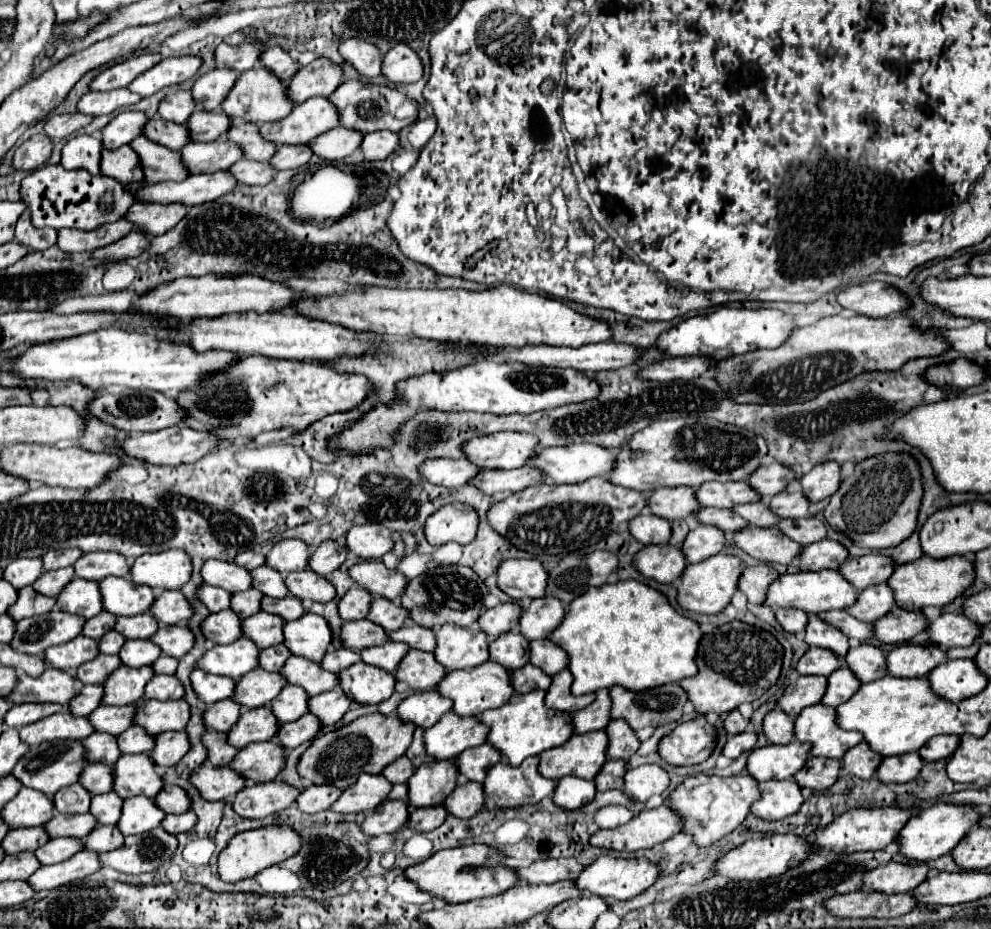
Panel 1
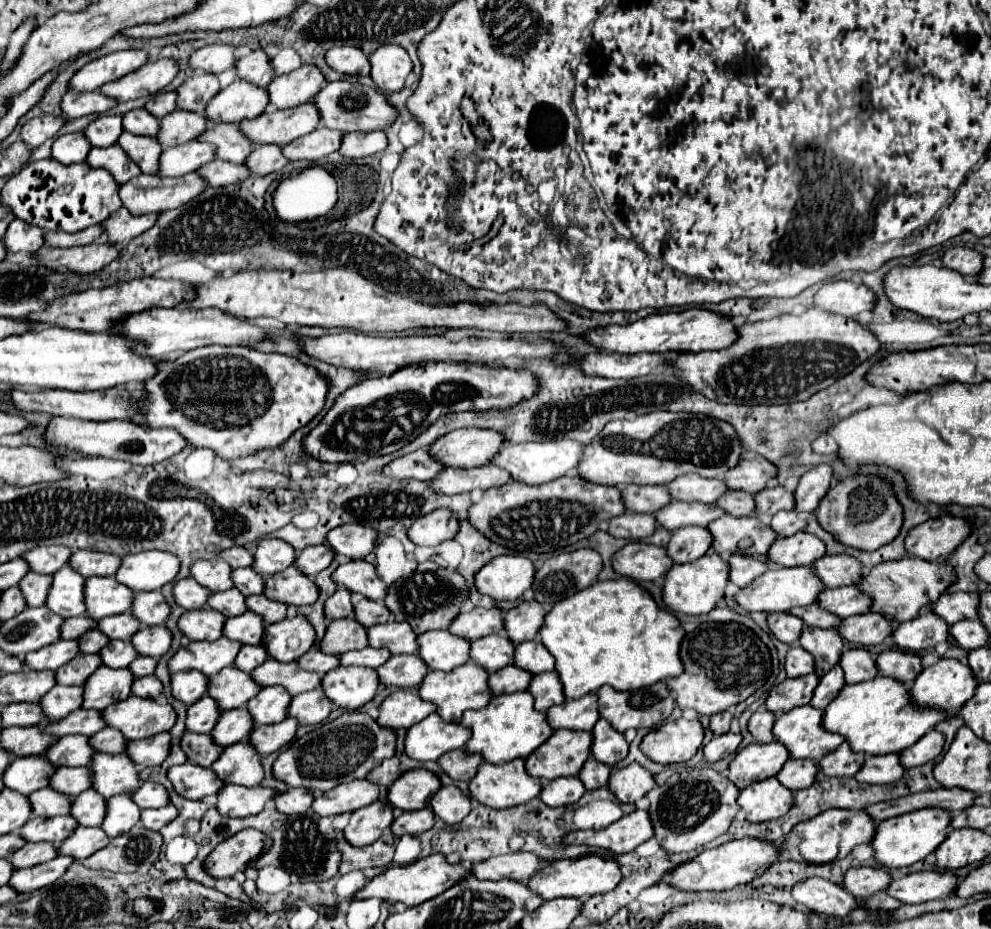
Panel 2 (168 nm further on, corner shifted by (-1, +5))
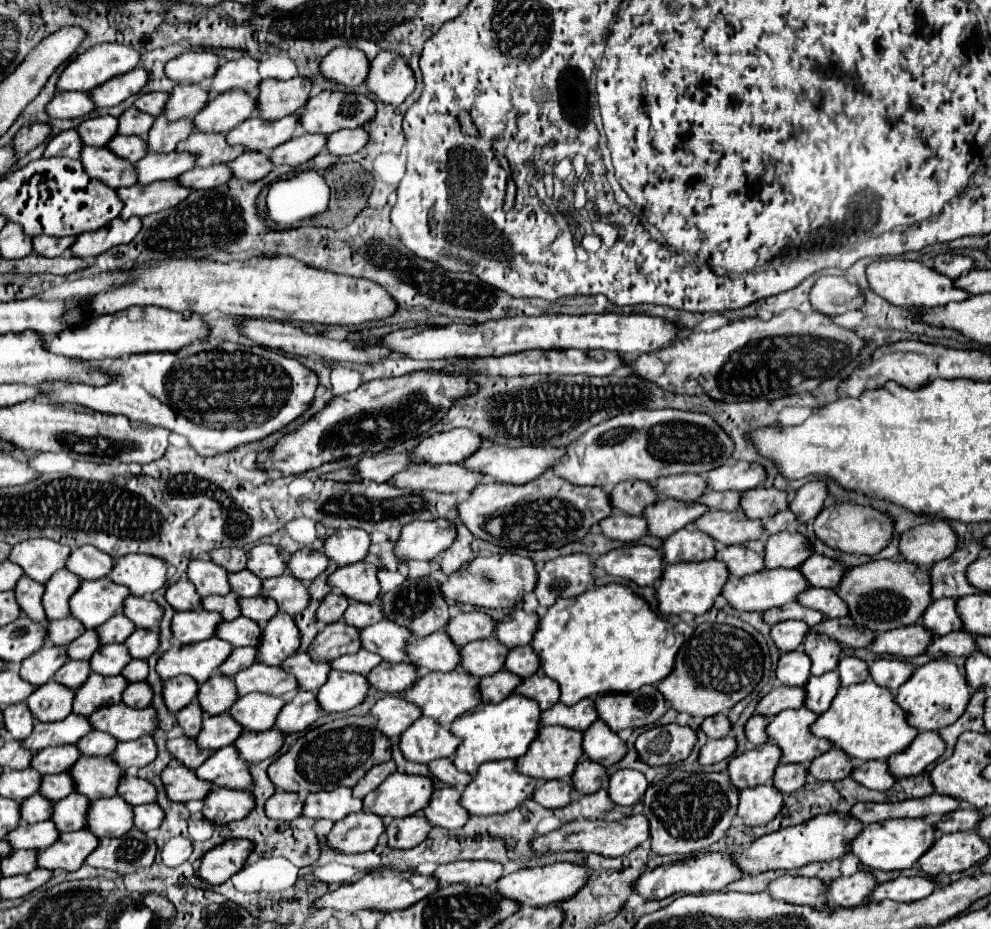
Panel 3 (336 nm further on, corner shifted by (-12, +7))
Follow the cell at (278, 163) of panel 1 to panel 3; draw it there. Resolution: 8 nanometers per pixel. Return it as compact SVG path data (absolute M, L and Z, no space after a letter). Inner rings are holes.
M244 151L244 155L240 155L238 159L234 159L228 165L232 167L234 177L248 179L248 181L258 181L258 179L266 177L274 169L270 157L260 153L260 151L258 153L256 151Z

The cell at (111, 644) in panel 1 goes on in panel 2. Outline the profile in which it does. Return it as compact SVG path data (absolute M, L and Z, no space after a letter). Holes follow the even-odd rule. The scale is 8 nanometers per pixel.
M91 629L89 633L85 633L85 637L77 639L77 643L81 645L81 653L83 655L87 655L87 653L99 653L101 647L107 645L107 641L109 639L101 631L97 631L97 629Z

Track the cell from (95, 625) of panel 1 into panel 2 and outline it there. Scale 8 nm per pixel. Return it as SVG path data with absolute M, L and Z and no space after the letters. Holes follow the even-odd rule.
M85 615L73 617L73 619L65 619L65 625L61 625L61 639L77 639L85 631L95 629L95 627L97 627L97 623L91 621L89 617L85 617Z

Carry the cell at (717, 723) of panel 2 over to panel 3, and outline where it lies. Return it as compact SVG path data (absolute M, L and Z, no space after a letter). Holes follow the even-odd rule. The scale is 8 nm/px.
M720 713L720 715L712 715L712 717L704 719L700 727L708 735L708 739L720 739L720 737L726 737L730 733L732 723L730 723L726 713Z

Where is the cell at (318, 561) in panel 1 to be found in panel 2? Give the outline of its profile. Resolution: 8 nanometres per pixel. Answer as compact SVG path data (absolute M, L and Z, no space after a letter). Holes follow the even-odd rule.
M315 545L315 547L305 547L301 553L295 557L295 567L301 573L307 573L307 577L317 575L325 567L331 565L333 561L333 551L327 545Z

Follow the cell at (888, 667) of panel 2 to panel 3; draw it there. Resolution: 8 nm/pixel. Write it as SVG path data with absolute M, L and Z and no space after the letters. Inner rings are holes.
M878 659L870 667L872 679L878 685L888 687L892 691L896 691L900 685L904 685L912 673L914 673L914 665L910 665L904 659Z

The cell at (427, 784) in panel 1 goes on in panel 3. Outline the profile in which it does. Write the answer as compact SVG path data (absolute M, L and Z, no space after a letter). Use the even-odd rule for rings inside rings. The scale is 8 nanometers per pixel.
M390 775L376 791L364 797L364 811L380 817L408 817L428 807L434 783L424 775Z

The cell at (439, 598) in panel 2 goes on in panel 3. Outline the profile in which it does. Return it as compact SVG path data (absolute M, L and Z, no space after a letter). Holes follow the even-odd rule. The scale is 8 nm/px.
M418 577L418 579L406 579L398 589L384 593L384 615L390 621L396 621L408 629L414 631L418 637L426 637L434 631L440 631L448 625L450 621L450 605L446 603L442 591L440 591L440 581L436 577Z

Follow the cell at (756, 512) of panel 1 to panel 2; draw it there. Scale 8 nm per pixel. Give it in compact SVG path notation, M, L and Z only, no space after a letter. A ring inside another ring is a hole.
M729 491L725 493L725 497L721 497L721 501L717 501L717 505L721 505L721 509L725 509L733 517L751 515L755 511L753 495L745 491Z

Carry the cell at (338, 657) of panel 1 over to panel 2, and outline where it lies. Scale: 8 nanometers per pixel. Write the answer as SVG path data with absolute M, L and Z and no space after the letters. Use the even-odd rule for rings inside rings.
M317 647L309 649L309 653L305 653L301 659L297 659L297 665L305 671L313 671L313 673L319 673L319 675L325 675L327 671L339 667L339 657L333 657L333 655L325 655L321 653Z

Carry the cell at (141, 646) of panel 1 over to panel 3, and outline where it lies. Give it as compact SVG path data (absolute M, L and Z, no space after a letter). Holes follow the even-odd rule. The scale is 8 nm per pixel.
M112 643L102 645L100 651L96 651L90 657L90 667L94 673L100 675L120 675L120 671L130 663L130 653L124 643Z

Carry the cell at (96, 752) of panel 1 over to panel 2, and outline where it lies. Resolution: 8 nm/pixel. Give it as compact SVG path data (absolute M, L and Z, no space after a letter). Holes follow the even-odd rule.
M67 735L57 741L57 745L49 747L45 755L57 767L83 767L91 761L93 749L89 747L89 737L83 735Z

